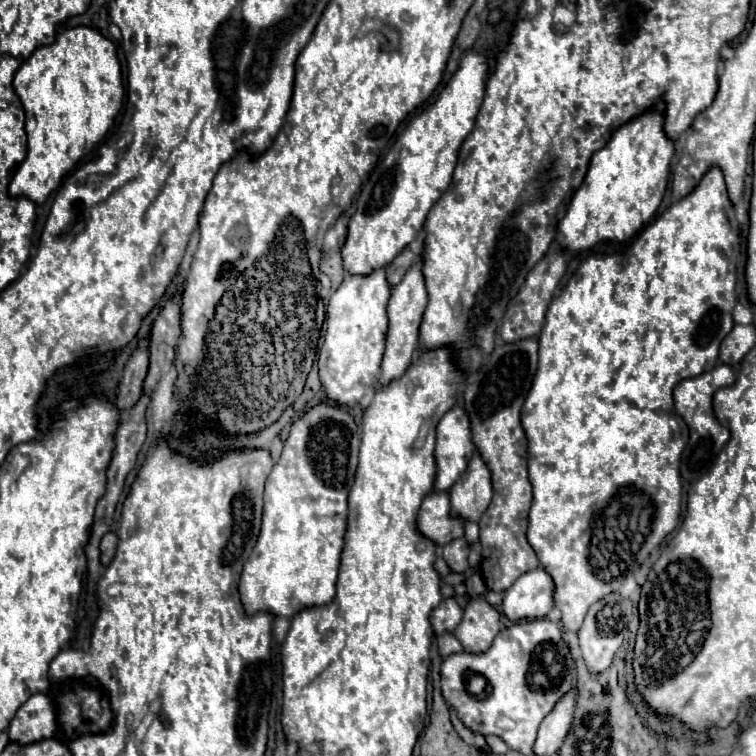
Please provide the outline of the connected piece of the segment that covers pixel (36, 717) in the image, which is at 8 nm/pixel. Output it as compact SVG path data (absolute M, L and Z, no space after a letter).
M44 694L30 696L20 710L16 712L14 720L10 722L8 736L16 744L34 744L44 738L50 738L56 728L56 708L46 706Z

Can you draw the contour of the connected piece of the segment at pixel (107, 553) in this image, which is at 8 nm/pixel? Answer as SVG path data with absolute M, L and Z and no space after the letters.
M112 532L104 534L104 538L100 542L100 562L102 562L102 566L108 566L108 562L114 558L116 542L118 542L116 534L112 534Z

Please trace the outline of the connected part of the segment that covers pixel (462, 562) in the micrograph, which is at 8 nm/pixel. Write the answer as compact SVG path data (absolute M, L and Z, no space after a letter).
M464 538L452 540L448 546L444 546L444 560L448 564L448 568L456 574L462 574L468 568L468 544Z

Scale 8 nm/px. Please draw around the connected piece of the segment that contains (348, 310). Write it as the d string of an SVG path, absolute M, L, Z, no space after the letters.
M374 270L370 276L344 276L342 286L328 302L324 342L318 352L318 376L326 398L338 406L356 406L376 384L388 328L388 298L390 286L384 270Z

